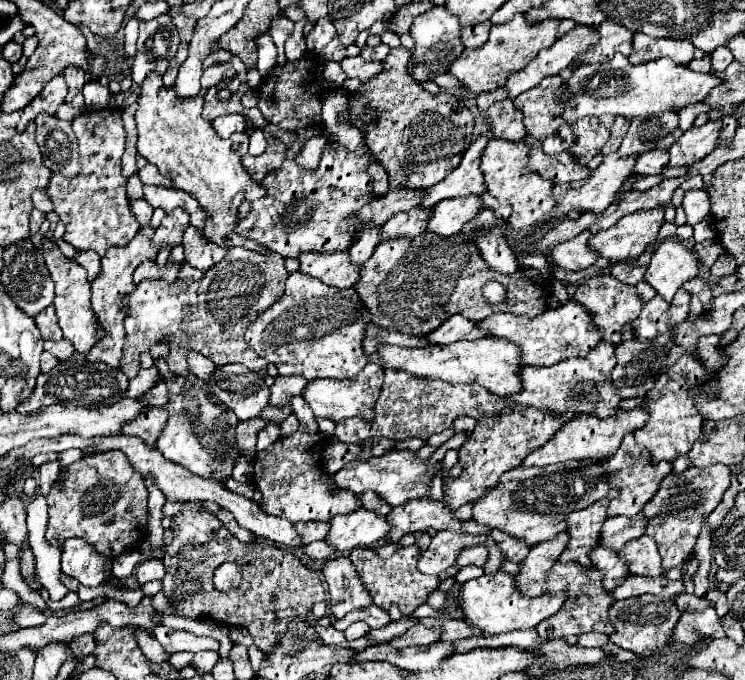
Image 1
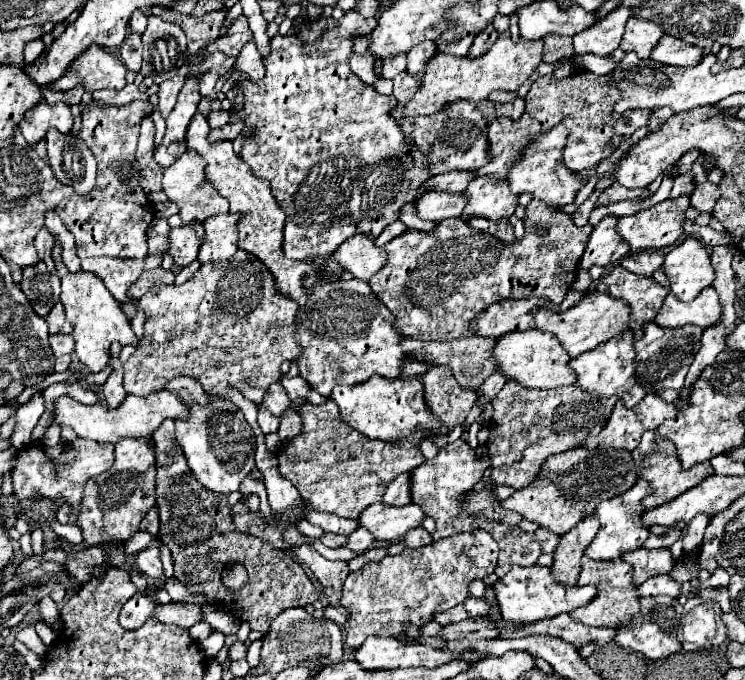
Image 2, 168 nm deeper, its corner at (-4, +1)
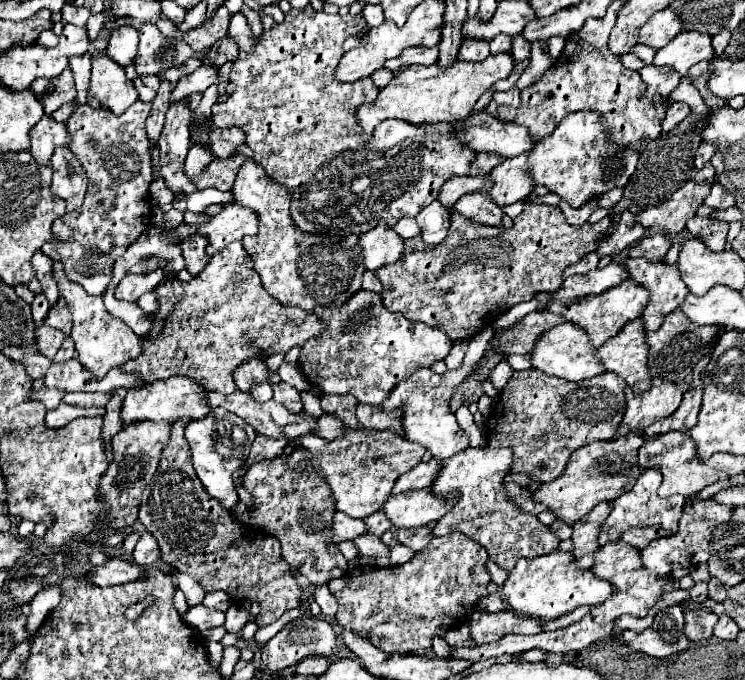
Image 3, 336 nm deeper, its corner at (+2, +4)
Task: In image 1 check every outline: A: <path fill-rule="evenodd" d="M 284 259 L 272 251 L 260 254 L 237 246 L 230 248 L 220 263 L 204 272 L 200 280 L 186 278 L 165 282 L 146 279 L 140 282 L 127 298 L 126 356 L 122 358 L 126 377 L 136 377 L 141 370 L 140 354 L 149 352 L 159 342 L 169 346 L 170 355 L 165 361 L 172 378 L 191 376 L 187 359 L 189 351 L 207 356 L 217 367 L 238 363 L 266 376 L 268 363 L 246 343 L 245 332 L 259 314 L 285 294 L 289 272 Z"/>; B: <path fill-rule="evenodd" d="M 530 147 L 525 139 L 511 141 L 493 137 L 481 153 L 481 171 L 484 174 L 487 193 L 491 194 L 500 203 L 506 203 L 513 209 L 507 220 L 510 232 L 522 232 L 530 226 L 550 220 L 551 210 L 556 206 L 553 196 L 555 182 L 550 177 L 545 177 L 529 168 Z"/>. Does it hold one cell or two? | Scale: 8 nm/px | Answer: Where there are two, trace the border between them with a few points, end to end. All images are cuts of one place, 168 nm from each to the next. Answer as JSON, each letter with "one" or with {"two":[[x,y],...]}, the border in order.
{"A":"one","B":"one"}

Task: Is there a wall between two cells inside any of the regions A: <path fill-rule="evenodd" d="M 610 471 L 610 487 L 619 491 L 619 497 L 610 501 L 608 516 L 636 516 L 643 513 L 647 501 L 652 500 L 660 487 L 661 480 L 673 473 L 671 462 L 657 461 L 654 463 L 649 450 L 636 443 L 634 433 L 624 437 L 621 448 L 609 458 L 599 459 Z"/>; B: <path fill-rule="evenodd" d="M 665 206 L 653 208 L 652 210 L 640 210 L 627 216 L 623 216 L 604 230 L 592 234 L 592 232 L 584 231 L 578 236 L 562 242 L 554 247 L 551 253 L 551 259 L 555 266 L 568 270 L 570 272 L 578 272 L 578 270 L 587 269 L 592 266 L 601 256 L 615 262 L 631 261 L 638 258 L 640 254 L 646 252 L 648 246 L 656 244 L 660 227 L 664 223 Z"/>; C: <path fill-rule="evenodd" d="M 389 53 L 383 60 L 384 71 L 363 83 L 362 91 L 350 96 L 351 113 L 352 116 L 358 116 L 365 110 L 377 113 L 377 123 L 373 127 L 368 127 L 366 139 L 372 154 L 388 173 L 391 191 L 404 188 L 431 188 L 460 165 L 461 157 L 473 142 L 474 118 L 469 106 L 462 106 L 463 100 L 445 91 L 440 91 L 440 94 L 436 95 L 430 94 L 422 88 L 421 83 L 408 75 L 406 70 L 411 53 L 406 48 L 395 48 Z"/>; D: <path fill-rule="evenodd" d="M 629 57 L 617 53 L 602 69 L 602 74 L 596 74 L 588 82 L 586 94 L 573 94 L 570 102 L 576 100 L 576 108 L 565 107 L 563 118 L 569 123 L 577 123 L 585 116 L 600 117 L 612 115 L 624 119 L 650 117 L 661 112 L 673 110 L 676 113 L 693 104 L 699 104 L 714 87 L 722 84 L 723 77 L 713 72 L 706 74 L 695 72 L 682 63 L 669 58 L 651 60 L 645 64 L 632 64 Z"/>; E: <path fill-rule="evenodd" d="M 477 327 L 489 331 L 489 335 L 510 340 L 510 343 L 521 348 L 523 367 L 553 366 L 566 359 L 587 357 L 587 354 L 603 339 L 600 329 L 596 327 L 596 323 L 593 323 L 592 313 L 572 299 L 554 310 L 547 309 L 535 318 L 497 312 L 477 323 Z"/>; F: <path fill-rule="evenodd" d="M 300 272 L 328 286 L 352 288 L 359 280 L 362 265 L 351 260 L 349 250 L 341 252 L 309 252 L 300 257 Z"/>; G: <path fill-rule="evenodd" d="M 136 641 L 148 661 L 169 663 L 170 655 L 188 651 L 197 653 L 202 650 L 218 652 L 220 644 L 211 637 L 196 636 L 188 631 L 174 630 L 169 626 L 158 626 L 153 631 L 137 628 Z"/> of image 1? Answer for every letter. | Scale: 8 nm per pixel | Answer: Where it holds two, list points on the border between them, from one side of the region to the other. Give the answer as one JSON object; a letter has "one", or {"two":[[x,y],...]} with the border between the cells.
{"A":"one","B":{"two":[[593,235],[588,242],[600,256]]},"C":"one","D":"one","E":"one","F":"one","G":{"two":[[152,631],[153,636],[169,655]]}}

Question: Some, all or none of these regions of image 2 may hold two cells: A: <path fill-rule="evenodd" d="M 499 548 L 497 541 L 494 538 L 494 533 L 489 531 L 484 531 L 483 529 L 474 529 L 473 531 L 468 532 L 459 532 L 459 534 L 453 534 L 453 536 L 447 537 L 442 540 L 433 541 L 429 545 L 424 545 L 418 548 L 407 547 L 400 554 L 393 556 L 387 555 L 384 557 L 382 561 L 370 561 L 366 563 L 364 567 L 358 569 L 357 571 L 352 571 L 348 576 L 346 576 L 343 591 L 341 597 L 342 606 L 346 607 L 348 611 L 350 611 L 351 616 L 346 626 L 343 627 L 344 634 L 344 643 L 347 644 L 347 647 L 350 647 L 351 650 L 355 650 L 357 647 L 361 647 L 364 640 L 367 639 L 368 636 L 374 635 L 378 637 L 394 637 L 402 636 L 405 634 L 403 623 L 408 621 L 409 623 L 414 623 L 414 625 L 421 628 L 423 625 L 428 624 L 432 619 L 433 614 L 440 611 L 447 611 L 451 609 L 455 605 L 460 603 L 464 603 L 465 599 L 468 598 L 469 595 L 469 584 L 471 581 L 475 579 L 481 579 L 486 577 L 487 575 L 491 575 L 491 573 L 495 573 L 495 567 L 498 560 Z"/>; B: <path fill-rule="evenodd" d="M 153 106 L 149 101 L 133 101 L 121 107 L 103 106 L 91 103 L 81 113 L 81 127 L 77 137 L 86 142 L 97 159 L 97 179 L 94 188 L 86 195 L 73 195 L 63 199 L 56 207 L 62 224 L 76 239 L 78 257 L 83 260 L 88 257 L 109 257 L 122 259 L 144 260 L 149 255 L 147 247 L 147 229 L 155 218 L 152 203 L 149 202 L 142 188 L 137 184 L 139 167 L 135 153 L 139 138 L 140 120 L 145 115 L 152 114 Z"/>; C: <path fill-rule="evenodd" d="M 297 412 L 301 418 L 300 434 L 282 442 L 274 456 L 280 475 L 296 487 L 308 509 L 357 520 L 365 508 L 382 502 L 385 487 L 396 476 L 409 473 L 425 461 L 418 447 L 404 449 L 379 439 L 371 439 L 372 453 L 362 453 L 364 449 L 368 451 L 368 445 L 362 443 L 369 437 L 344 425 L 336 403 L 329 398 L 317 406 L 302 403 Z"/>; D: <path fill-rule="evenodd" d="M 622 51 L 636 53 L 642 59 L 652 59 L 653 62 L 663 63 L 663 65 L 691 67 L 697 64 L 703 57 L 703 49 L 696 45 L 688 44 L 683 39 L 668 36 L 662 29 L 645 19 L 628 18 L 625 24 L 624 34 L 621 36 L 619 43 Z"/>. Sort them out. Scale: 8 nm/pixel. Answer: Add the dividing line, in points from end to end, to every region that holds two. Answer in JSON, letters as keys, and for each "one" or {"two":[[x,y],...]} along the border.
{"A":"one","B":"one","C":"one","D":{"two":[[665,34],[649,52],[650,57]]}}

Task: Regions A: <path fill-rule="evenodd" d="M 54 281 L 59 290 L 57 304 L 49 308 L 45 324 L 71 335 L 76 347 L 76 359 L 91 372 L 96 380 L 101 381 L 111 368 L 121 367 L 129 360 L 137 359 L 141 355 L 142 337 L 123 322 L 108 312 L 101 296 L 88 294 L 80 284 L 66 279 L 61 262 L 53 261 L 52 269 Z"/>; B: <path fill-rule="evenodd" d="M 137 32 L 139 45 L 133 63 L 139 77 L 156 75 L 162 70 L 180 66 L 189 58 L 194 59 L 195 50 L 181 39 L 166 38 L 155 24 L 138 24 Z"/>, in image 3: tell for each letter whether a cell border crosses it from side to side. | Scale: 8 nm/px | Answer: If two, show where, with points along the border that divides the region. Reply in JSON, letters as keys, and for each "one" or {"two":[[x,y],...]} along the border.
{"A":{"two":[[59,297],[65,302],[70,314],[72,321],[71,334]]},"B":"one"}

